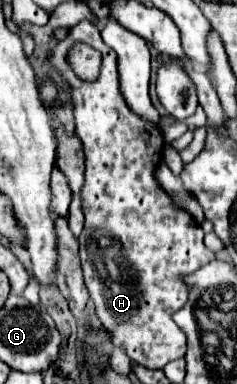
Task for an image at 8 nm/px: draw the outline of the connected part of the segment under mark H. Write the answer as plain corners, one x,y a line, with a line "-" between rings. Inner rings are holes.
82,20
70,34
58,42
50,50
50,64
62,74
62,78
70,84
72,106
74,106
74,124
76,134
82,140
84,150
84,186
82,186
82,212
84,212
84,228
80,234
80,260
88,286
90,300
94,304
96,316
102,326
110,330
112,344
122,344
126,354
134,364
142,364
148,368
162,368
164,364
182,358
186,354
186,336
178,330
172,314
186,304
186,284
182,282
184,274
192,274
202,268
210,260
214,260
214,252
208,250
202,242
204,232
200,224
182,208
178,208
168,192
156,180
156,168
162,160
164,138
158,124
146,122
138,118
128,106
120,92
118,84
117,55
106,46
100,38
100,28
-
72,42
86,42
102,52
102,70
96,82
88,84
76,78
66,62
66,52

